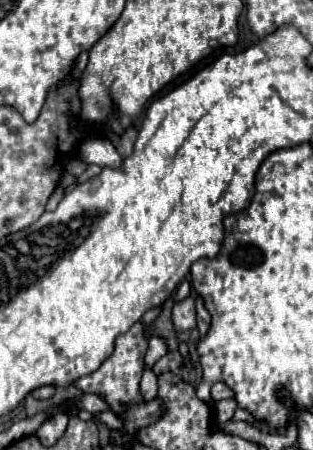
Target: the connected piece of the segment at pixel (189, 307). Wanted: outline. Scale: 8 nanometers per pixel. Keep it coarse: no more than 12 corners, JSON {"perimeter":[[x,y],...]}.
{"perimeter":[[193,297],[173,307],[175,331],[197,327]]}

